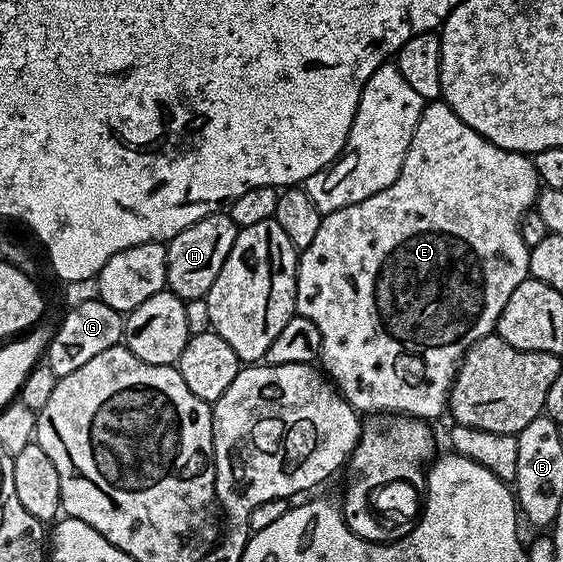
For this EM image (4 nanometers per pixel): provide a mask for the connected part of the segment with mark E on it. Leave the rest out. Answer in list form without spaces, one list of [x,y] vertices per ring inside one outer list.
[[[438,99],[428,102],[419,115],[411,147],[407,147],[407,155],[395,183],[359,203],[351,203],[351,207],[339,207],[339,211],[331,211],[322,216],[319,231],[312,240],[311,247],[300,250],[299,253],[295,313],[296,316],[311,319],[311,323],[315,323],[321,336],[320,368],[358,414],[400,413],[407,417],[430,419],[429,417],[437,417],[441,412],[446,412],[449,389],[453,385],[453,376],[457,374],[457,366],[462,357],[476,341],[490,336],[496,330],[503,306],[507,299],[511,299],[511,291],[515,291],[515,287],[519,287],[519,283],[523,283],[529,276],[530,249],[523,243],[521,220],[525,213],[534,208],[538,192],[537,172],[526,154],[491,143],[486,137],[467,127],[467,123],[463,123],[463,119],[459,119],[459,115],[455,115],[455,111],[444,100]]]

